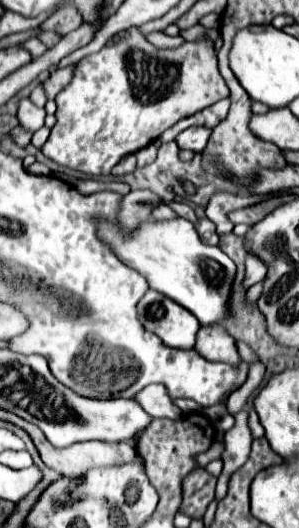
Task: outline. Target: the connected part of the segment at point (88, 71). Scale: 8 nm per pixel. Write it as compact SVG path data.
M127 29L119 33L107 47L109 49L101 49L77 63L73 81L55 97L57 123L41 147L45 157L73 171L85 175L109 175L121 157L147 147L177 121L229 95L227 85L219 75L217 53L209 37L183 43L179 49L157 49L145 39L143 33L137 29Z

